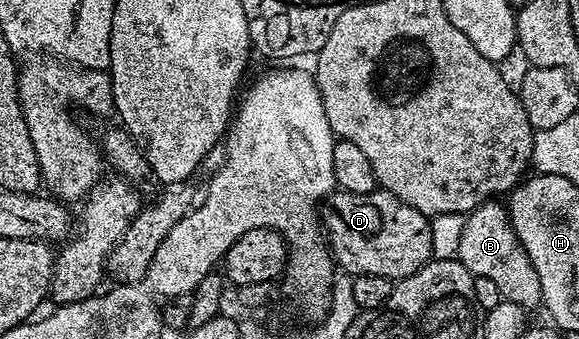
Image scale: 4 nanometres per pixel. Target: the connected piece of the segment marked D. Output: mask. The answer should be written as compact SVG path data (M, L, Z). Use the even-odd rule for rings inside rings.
M376 188L371 194L349 194L339 190L330 197L328 204L330 207L323 212L324 233L328 236L332 257L342 271L352 276L372 274L398 280L413 276L413 272L432 261L433 238L428 215L417 212L417 208L409 208L409 204L397 200L397 196L382 188Z

